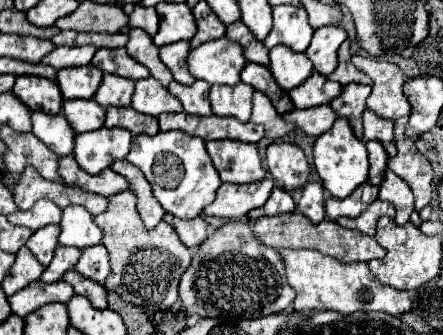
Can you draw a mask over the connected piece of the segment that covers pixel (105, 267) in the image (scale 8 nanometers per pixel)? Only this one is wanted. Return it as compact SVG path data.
M95 244L81 250L81 258L73 268L85 278L91 278L99 284L105 284L105 278L109 276L109 254L103 244Z

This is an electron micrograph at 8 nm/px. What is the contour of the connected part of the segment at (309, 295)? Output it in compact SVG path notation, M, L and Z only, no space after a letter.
M287 248L287 250L281 250L279 254L285 264L287 282L297 294L297 298L293 300L293 310L297 312L303 312L309 308L329 308L341 314L353 314L357 310L361 312L383 310L391 316L401 316L411 308L409 294L379 284L371 274L367 262L339 262L335 258L323 256L317 250Z

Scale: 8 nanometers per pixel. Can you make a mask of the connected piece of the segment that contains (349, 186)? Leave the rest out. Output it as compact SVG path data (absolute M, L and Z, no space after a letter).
M337 118L335 124L331 126L331 130L327 130L325 134L321 134L315 140L313 156L315 156L313 162L315 162L317 174L323 182L323 186L335 198L347 198L359 184L363 184L367 180L367 170L369 170L367 148L359 138L355 138L355 134L345 118Z

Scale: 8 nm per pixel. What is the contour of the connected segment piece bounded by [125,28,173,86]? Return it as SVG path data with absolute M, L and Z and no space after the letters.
M141 28L129 30L129 42L125 48L127 48L129 56L137 58L137 62L141 62L143 66L149 68L153 78L157 78L163 86L169 86L173 76L171 76L169 68L159 60L159 48L153 44L153 38L145 30L141 30Z

